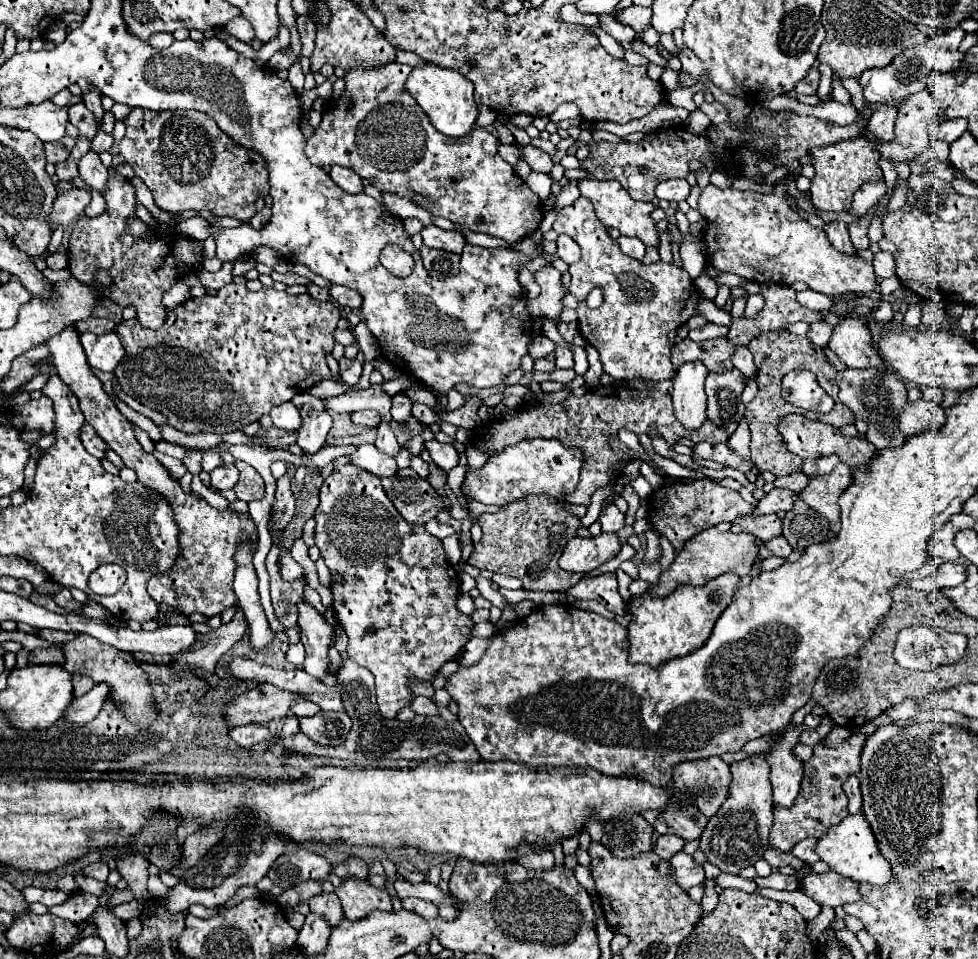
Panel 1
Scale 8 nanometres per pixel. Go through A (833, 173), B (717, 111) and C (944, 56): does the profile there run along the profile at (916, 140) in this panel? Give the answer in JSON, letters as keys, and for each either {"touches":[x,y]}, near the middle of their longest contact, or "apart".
{"A":{"touches":[879,150]},"B":"apart","C":{"touches":[911,94]}}

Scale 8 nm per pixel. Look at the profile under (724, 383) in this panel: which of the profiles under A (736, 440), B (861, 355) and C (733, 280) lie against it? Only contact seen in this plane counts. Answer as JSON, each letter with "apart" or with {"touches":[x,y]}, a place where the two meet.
{"A":{"touches":[737,426]},"B":"apart","C":"apart"}

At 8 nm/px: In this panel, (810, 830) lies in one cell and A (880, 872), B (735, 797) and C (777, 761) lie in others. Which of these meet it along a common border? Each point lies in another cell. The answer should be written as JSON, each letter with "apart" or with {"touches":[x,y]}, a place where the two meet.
{"A":{"touches":[832,826]},"B":{"touches":[771,825]},"C":{"touches":[799,791]}}

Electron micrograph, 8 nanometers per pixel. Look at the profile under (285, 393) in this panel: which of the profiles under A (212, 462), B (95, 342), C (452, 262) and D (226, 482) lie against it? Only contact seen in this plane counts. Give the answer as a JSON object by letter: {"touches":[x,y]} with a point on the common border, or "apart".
{"A":"apart","B":{"touches":[123,348]},"C":"apart","D":"apart"}

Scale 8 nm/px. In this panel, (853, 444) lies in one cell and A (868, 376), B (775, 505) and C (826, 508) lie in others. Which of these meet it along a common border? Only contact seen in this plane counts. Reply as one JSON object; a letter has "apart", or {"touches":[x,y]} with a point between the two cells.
{"A":{"touches":[871,443]},"B":"apart","C":{"touches":[845,464]}}

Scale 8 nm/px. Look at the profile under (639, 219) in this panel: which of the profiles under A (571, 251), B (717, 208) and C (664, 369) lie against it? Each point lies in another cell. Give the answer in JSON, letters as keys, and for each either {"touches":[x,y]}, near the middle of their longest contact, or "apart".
{"A":"apart","B":"apart","C":{"touches":[594,210]}}

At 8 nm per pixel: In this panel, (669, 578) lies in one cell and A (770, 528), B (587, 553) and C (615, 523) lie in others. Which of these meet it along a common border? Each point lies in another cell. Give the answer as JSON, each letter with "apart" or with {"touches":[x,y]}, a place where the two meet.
{"A":{"touches":[750,534]},"B":"apart","C":"apart"}

